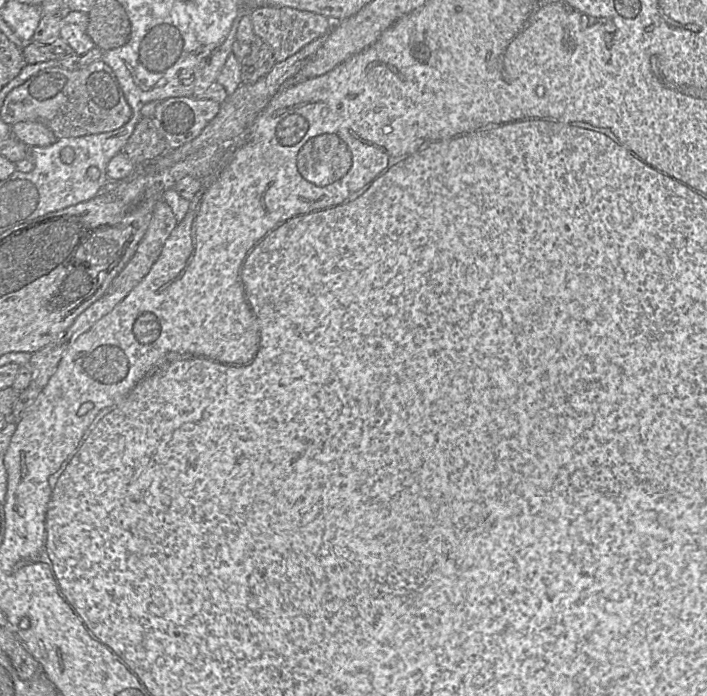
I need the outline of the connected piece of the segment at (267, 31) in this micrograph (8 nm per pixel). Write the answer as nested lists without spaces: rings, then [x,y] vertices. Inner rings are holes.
[[[285,6],[256,8],[249,16],[254,34],[270,46],[276,62],[295,54],[305,45],[328,33],[332,27],[331,20],[323,15]]]

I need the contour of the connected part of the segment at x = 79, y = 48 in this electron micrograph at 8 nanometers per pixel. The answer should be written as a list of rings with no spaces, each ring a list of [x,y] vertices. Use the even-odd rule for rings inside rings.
[[[67,10],[61,16],[59,37],[72,48],[74,54],[83,55],[95,47],[87,33],[88,13]]]

